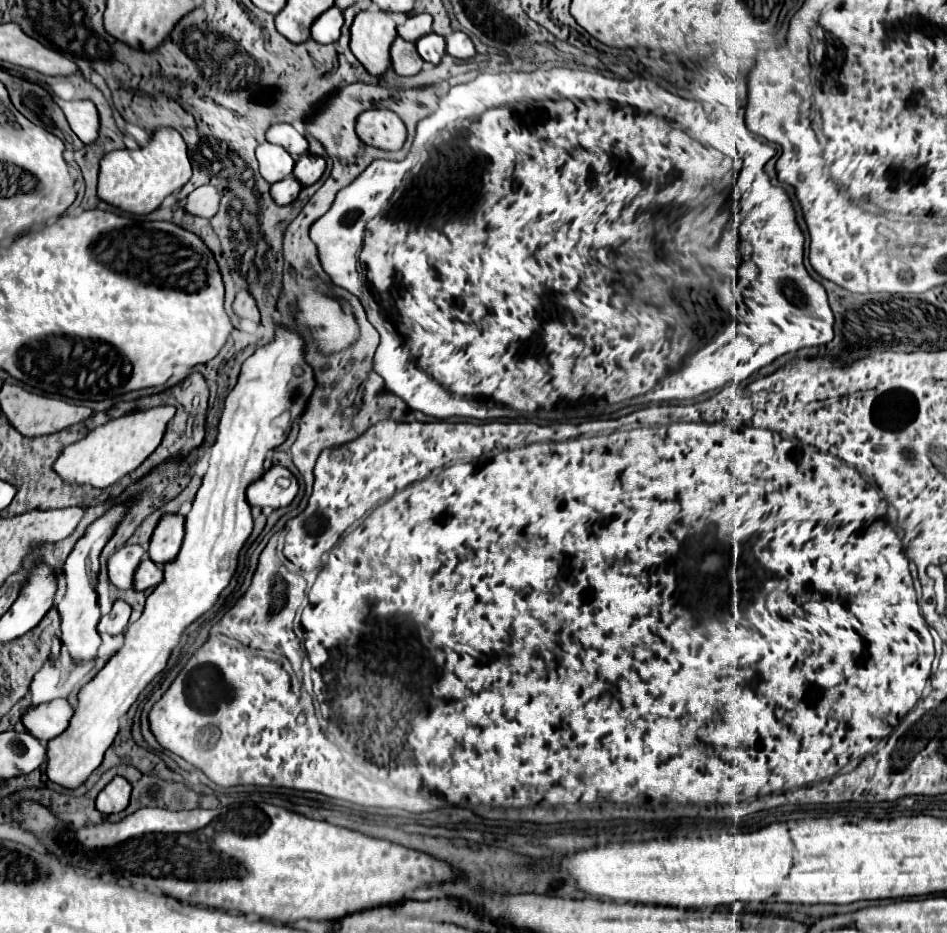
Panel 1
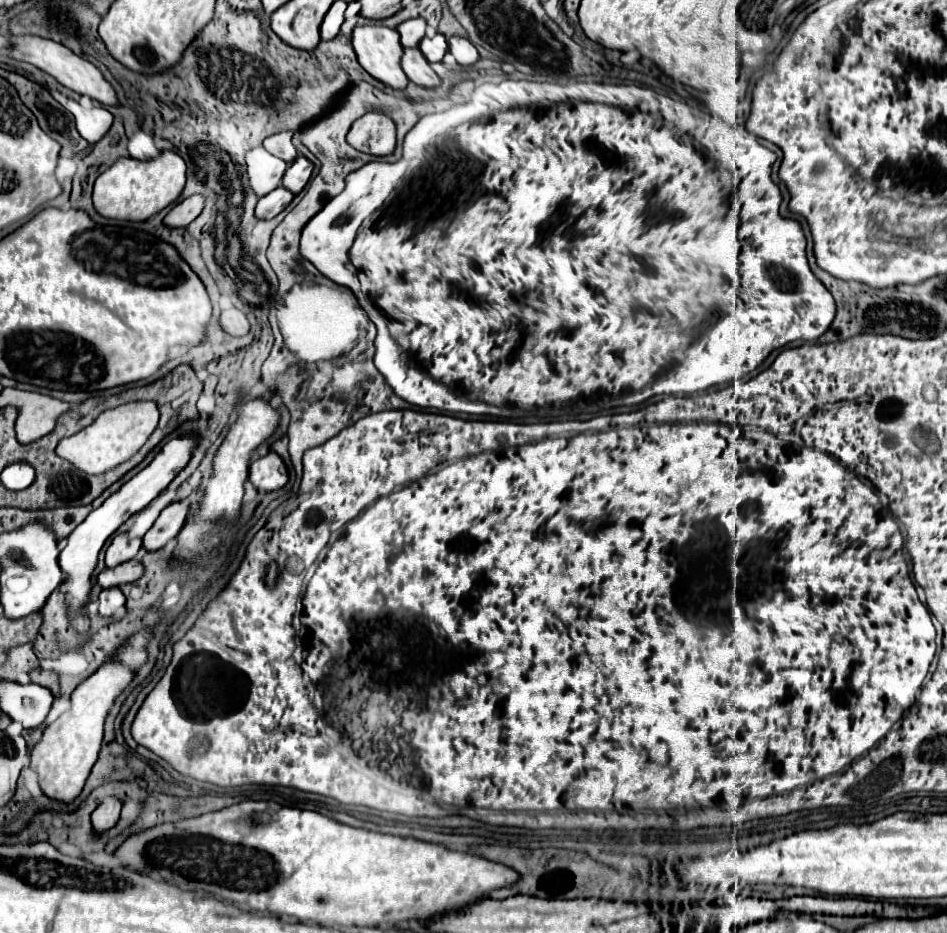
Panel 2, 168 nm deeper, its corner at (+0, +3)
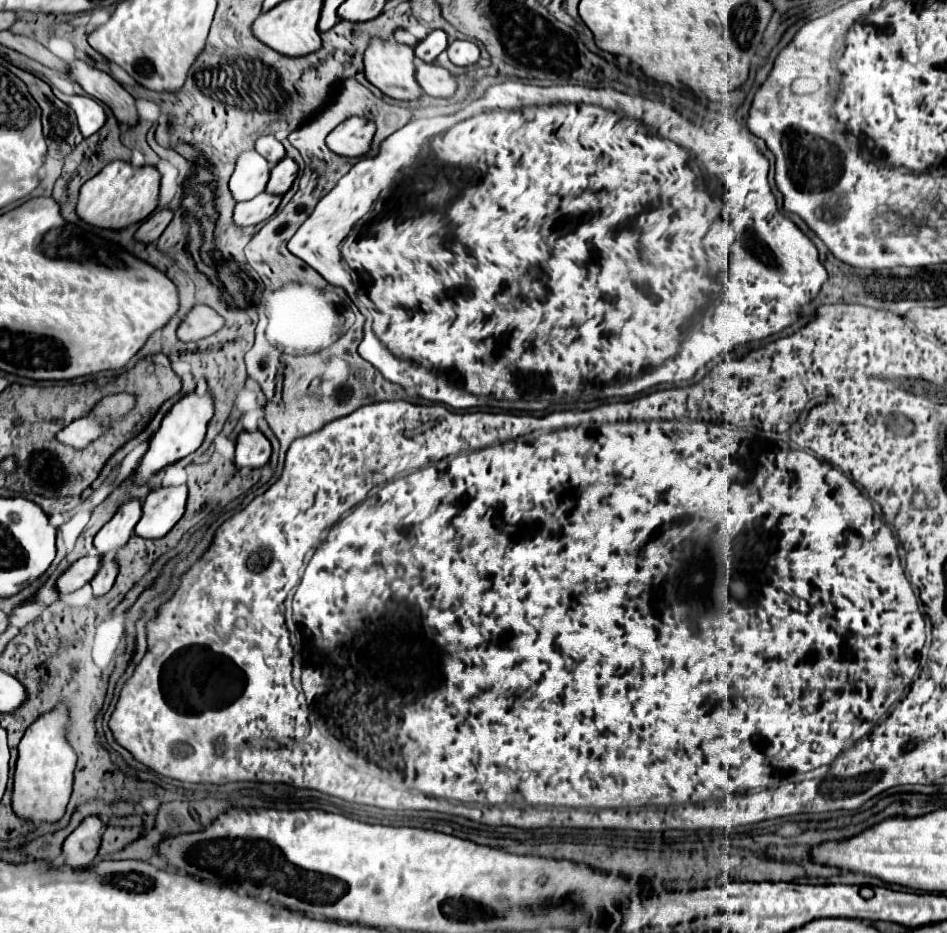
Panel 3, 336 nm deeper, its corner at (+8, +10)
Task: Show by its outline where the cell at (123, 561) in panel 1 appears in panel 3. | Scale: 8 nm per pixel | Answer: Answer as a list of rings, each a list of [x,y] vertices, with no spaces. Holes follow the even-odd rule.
[[[131,497],[115,511],[115,515],[95,535],[95,547],[99,549],[99,553],[111,555],[117,549],[121,549],[133,535],[133,527],[137,525],[139,519],[141,519],[141,499]]]

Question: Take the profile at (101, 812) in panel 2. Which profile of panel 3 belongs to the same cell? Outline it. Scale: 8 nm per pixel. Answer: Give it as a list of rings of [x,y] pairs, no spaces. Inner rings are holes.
[[[87,817],[63,843],[65,865],[73,869],[89,867],[99,849],[99,829],[103,821],[97,817]]]

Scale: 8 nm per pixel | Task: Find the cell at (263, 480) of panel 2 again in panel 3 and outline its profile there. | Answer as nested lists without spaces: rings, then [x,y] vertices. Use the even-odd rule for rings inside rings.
[[[243,431],[237,441],[237,451],[235,451],[235,465],[239,469],[247,467],[247,469],[255,469],[255,467],[263,467],[269,461],[271,455],[271,443],[265,439],[265,435],[261,431]]]

